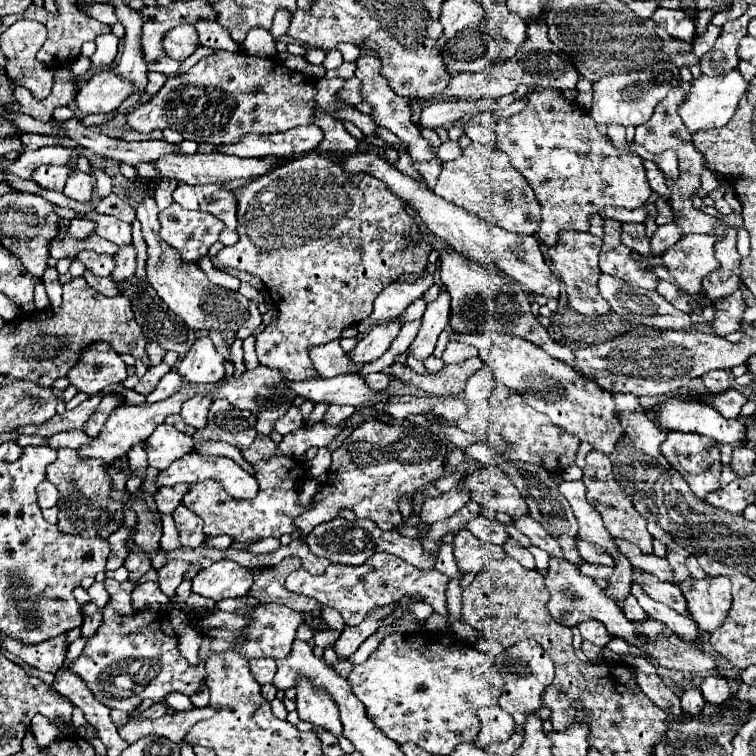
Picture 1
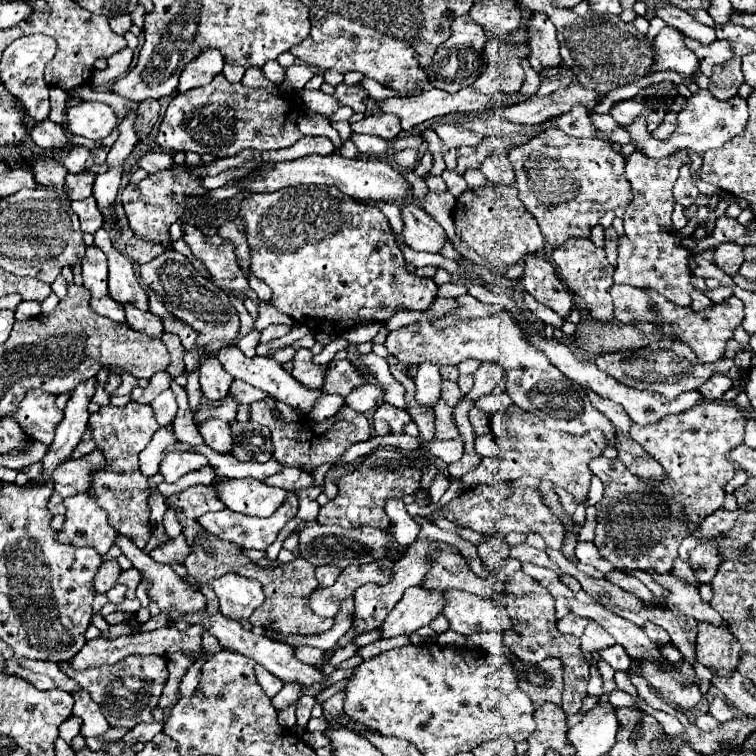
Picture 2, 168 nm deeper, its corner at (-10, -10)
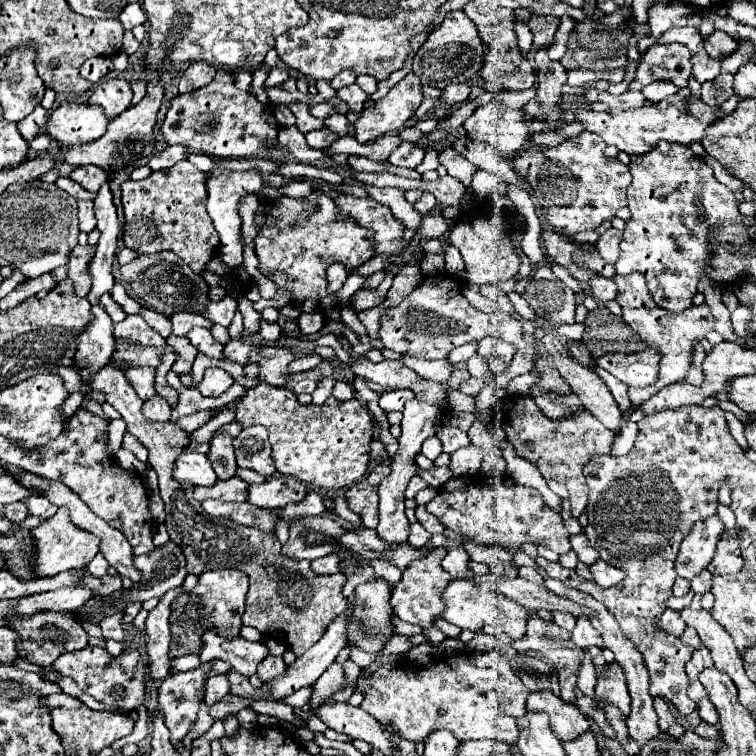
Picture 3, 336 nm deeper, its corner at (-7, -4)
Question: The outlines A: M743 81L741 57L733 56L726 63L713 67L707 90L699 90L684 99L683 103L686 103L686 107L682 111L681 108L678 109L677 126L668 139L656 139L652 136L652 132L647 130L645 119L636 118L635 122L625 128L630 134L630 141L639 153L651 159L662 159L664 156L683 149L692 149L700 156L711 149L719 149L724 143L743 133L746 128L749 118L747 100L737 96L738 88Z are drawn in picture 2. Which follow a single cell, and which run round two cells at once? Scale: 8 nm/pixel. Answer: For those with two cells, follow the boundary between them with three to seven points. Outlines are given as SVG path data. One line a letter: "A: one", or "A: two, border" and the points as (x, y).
A: two, border (707, 89), (715, 98), (720, 100), (737, 96)

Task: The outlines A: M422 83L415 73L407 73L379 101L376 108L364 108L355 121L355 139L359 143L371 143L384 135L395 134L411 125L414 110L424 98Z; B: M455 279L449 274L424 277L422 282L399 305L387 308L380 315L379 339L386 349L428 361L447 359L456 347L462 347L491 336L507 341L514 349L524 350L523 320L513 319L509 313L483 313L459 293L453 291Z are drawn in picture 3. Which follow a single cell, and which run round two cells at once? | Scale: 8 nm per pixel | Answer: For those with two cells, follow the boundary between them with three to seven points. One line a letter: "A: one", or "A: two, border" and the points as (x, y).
A: one
B: one

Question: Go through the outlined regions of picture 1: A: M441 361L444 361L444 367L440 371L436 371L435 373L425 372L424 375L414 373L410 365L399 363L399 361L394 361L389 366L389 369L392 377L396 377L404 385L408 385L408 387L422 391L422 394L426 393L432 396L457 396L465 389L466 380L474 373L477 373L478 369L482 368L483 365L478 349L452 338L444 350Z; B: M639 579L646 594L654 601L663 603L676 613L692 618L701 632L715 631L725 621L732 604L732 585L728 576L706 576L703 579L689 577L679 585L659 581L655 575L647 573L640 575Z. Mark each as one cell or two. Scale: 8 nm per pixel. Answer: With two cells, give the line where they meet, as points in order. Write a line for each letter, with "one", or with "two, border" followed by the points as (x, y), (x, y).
A: two, border (478, 356), (465, 358), (459, 363), (444, 364)
B: two, border (679, 585), (679, 589), (685, 598), (686, 610), (691, 617)

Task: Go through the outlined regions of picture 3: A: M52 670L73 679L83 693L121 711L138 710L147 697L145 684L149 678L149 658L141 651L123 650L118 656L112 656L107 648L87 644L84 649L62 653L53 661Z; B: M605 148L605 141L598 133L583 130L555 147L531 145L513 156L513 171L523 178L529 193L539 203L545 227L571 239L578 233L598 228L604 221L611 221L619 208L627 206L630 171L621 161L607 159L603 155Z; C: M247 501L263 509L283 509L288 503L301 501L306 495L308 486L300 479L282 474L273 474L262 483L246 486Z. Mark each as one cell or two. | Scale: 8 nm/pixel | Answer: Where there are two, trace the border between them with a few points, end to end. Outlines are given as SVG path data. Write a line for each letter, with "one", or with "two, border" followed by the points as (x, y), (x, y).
A: one
B: one
C: one

